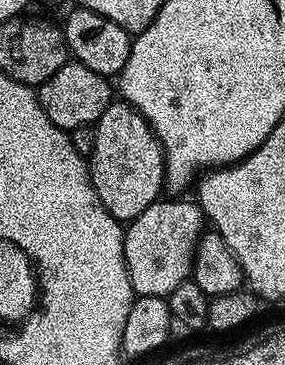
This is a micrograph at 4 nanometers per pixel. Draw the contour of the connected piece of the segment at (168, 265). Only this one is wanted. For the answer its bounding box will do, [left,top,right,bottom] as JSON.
[123,199,205,298]

